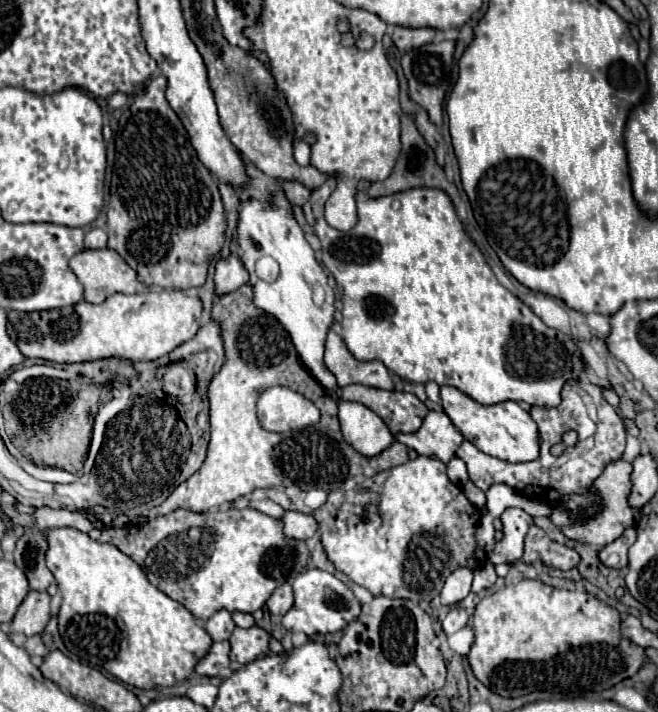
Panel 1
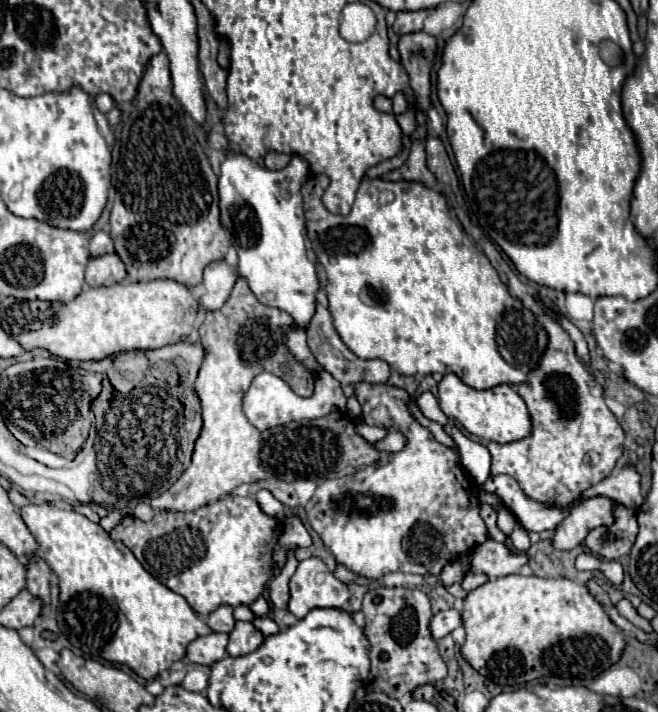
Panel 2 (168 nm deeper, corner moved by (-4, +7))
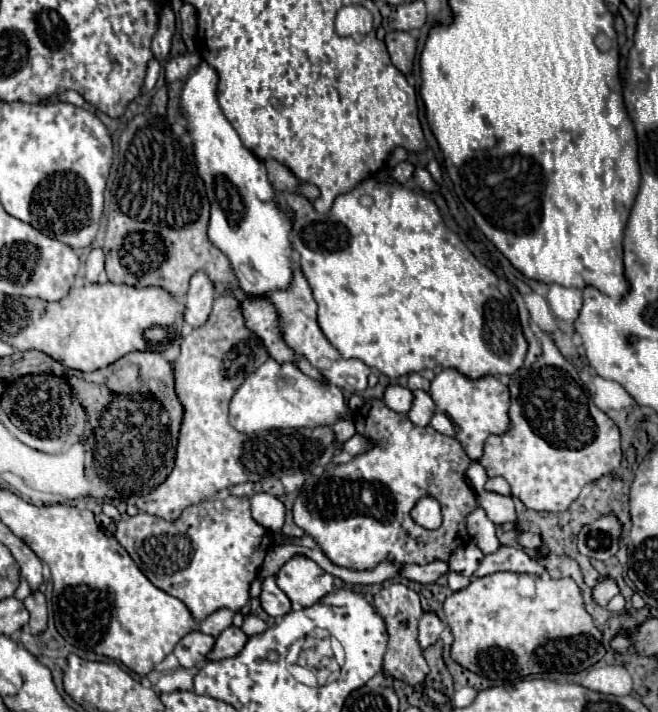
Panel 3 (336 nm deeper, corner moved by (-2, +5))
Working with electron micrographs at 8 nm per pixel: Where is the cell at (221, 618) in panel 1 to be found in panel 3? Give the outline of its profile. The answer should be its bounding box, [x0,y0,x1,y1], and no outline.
[201,609,233,637]

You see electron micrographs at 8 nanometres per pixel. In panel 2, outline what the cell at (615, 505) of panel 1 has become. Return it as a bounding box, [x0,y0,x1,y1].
[551,499,615,551]

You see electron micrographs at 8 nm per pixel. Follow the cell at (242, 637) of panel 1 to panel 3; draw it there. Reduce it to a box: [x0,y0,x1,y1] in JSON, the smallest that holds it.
[207,625,249,661]

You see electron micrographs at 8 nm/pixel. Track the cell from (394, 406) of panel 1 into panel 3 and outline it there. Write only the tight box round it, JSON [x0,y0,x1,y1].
[293,399,477,569]

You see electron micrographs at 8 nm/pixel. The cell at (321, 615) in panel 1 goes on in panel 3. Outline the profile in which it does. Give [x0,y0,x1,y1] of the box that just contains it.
[277,555,333,607]

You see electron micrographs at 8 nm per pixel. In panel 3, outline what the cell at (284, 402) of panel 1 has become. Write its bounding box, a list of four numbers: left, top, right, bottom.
[229,357,353,433]

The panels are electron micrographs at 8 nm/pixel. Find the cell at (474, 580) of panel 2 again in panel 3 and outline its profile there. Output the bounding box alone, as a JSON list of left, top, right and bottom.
[447,571,471,591]

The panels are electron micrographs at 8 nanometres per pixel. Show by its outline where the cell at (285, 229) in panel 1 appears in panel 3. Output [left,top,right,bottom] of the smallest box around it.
[181,60,293,297]

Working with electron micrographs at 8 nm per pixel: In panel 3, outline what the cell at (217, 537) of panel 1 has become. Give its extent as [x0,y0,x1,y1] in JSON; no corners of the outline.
[115,495,273,621]

